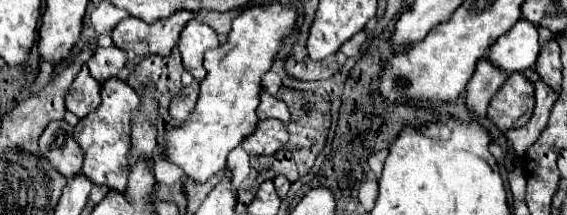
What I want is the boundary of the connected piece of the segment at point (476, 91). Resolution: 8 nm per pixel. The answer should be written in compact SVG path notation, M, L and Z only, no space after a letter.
M483 57L467 85L465 91L465 101L467 101L467 109L471 113L475 113L477 117L485 117L487 113L487 105L491 101L491 97L501 89L501 85L505 83L507 77L503 77L503 73L499 73L499 69L495 69L491 63L487 63L487 59Z

